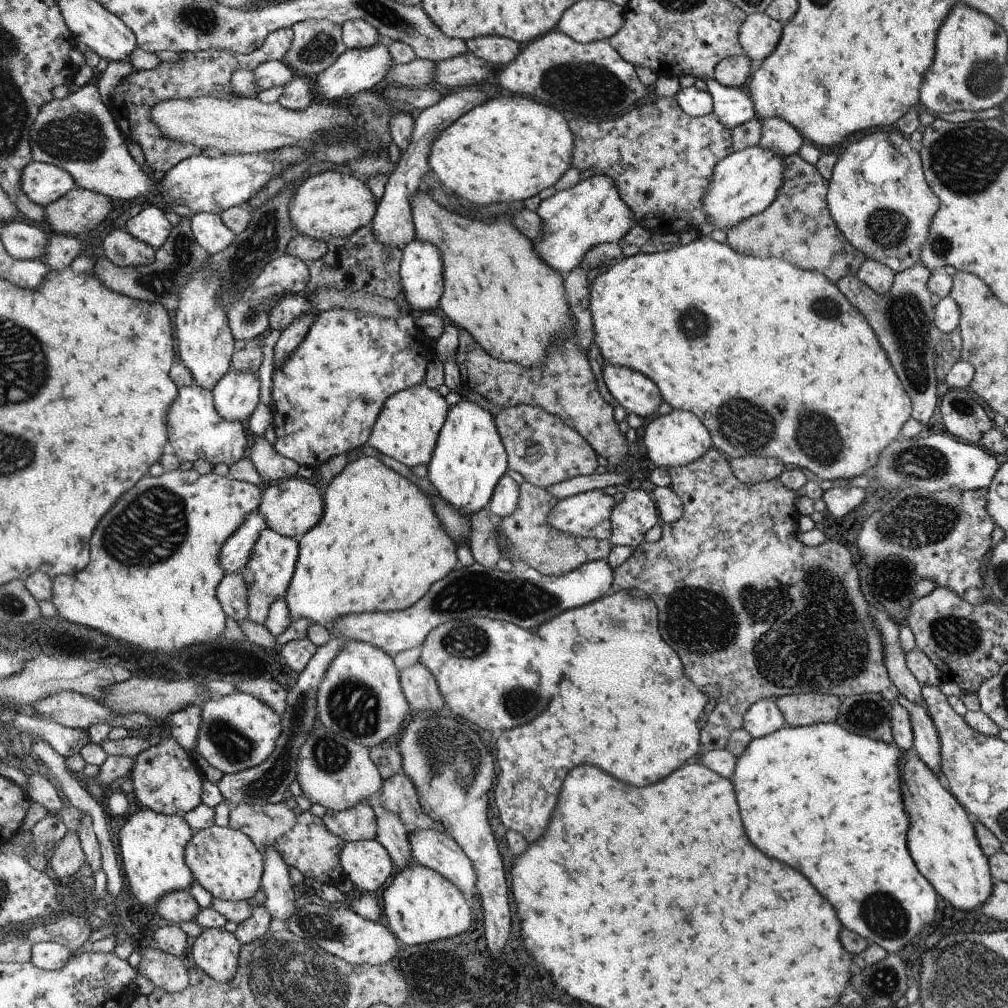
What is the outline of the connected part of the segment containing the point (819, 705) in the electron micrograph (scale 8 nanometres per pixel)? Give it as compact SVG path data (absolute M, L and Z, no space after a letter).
M818 690L799 695L786 695L775 700L787 727L835 723L842 701L838 696Z

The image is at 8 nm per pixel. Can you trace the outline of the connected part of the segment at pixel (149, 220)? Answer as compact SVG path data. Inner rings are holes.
M148 203L141 207L124 227L128 234L155 249L167 242L173 229L166 218L165 208L157 203Z

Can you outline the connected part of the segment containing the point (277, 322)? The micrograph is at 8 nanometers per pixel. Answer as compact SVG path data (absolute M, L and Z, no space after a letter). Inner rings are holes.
M286 294L280 298L278 306L270 310L269 326L271 330L286 330L296 318L311 311L311 303L304 294Z

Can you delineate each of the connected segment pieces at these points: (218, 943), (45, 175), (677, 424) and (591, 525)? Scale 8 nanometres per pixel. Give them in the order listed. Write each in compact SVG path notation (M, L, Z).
M210 928L192 944L191 965L200 968L216 982L230 982L238 971L240 942L225 929Z
M32 161L22 178L24 194L38 206L51 205L77 187L75 179L66 170L49 163Z
M672 410L670 414L654 418L644 434L644 444L650 461L656 467L680 467L696 462L696 459L713 447L712 438L706 426L692 413L686 410Z
M601 489L558 499L556 506L548 514L548 526L574 538L607 540L611 536L610 514L612 514L616 504L616 500L608 494L604 494Z

